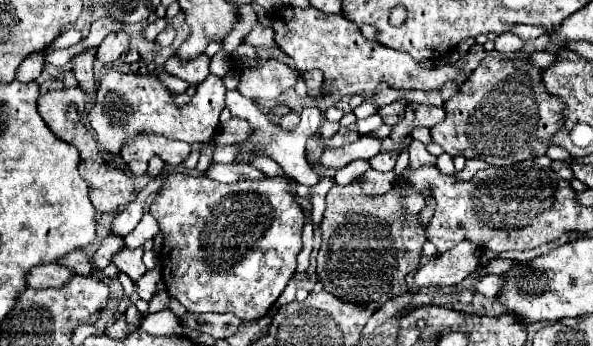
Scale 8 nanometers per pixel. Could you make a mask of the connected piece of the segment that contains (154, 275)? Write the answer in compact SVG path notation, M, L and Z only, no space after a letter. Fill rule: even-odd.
M153 269L153 271L147 271L141 281L135 281L135 287L137 287L137 295L143 299L143 301L151 301L153 297L153 291L155 291L155 285L157 281L161 279L161 273L159 269Z

